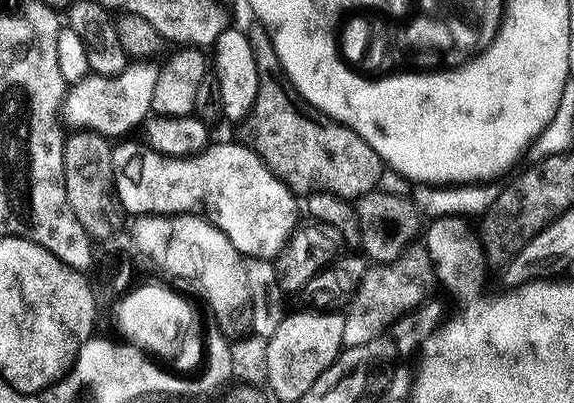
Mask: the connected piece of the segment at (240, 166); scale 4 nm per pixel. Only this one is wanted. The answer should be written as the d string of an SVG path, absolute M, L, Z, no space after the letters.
M123 140L111 152L113 160L113 180L119 203L128 215L141 214L197 214L212 222L218 230L225 232L240 254L247 258L274 260L283 250L283 245L291 239L301 218L301 206L296 195L275 173L255 154L250 146L239 142L219 142L208 145L198 154L186 158L174 158L157 152L142 141Z

